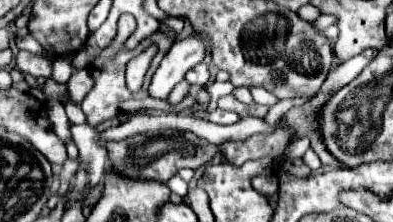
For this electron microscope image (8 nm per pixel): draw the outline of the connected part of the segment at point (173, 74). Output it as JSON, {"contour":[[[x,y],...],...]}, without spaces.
{"contour":[[[190,34],[184,40],[176,40],[170,52],[160,62],[158,70],[154,72],[150,84],[150,96],[164,100],[170,90],[184,78],[184,74],[200,64],[206,58],[206,40],[200,34]]]}

